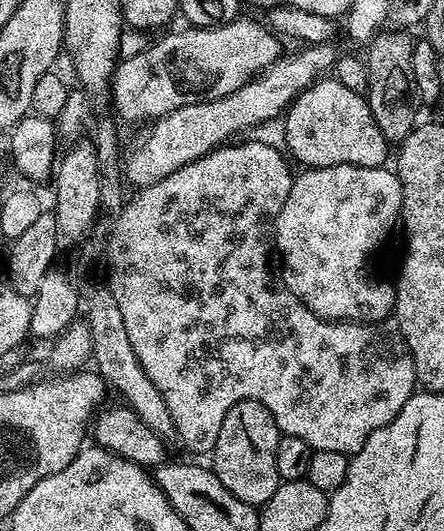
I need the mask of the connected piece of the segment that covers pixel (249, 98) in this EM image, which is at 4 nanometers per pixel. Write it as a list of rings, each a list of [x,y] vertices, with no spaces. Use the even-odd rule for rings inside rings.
[[[330,43],[312,44],[300,47],[300,52],[284,54],[279,61],[266,69],[261,76],[238,88],[233,94],[216,100],[206,100],[200,104],[181,106],[169,114],[160,116],[135,141],[131,149],[127,148],[122,157],[122,175],[128,185],[135,184],[136,189],[161,182],[173,170],[181,170],[189,162],[209,154],[230,141],[238,132],[251,128],[254,124],[263,124],[275,115],[282,113],[291,101],[326,75],[335,64],[337,52]]]

